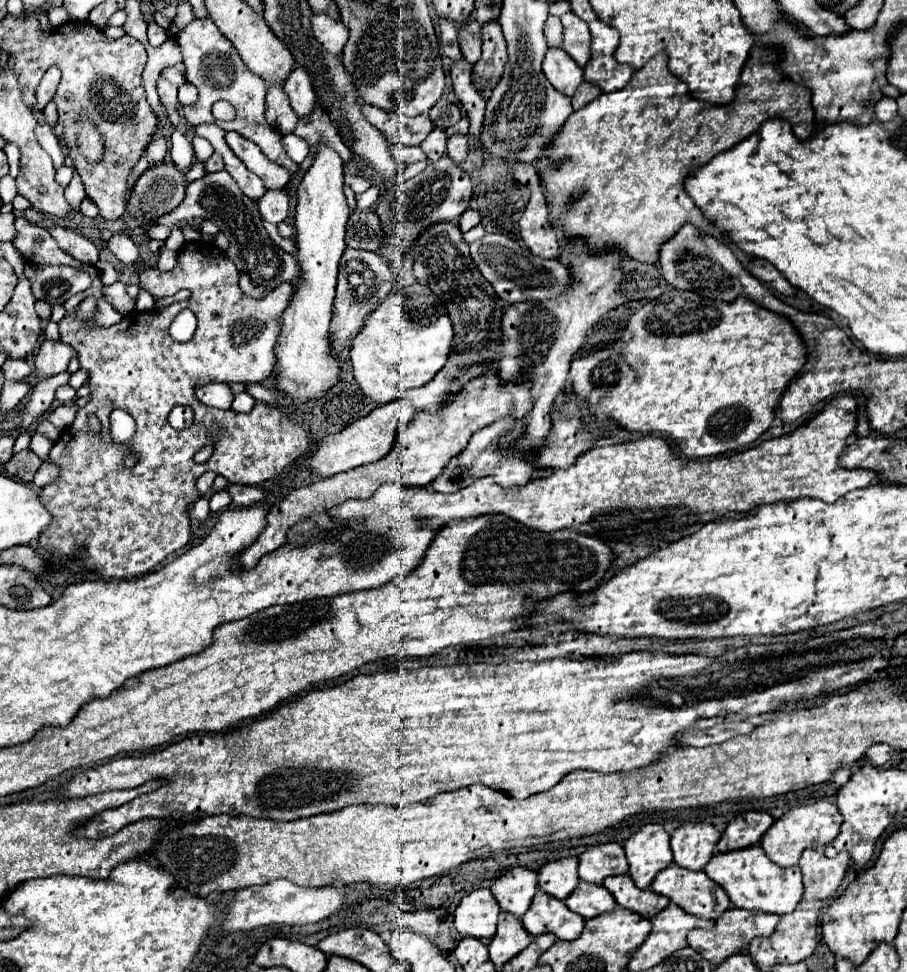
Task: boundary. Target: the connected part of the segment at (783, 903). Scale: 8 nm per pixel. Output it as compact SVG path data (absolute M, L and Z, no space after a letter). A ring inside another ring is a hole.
M759 844L749 848L741 848L735 852L715 852L715 856L705 866L705 872L711 880L715 880L729 896L735 908L745 908L753 912L769 912L769 914L789 914L801 900L803 882L799 866L781 868L773 864Z

